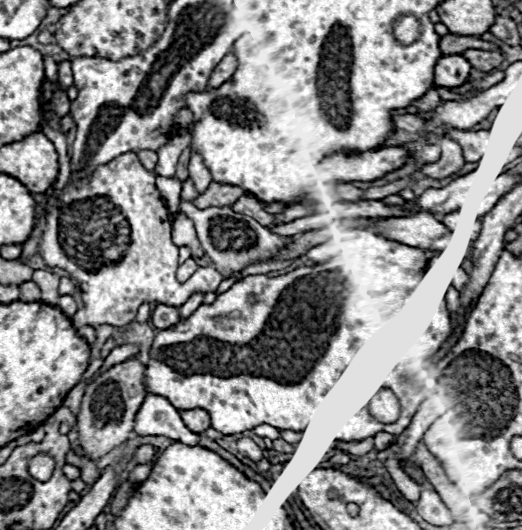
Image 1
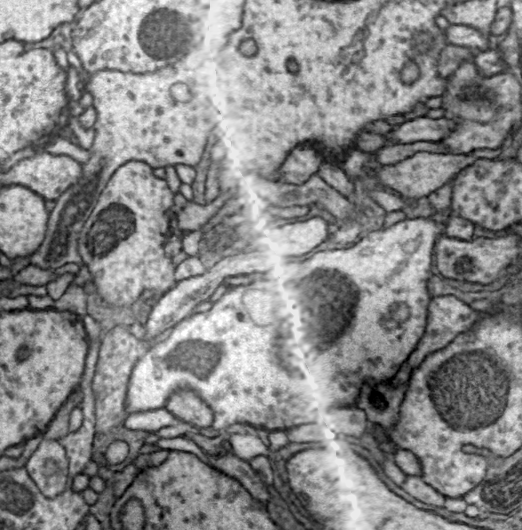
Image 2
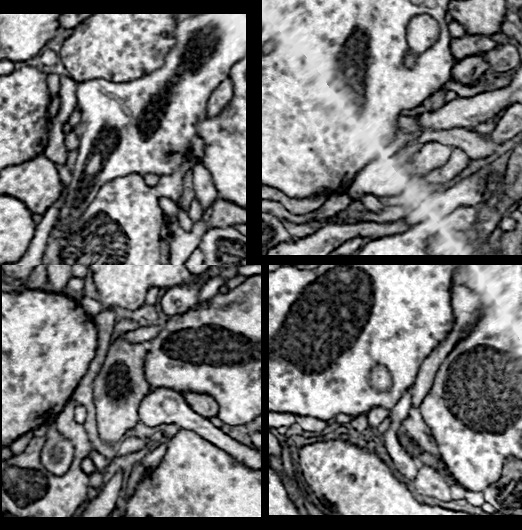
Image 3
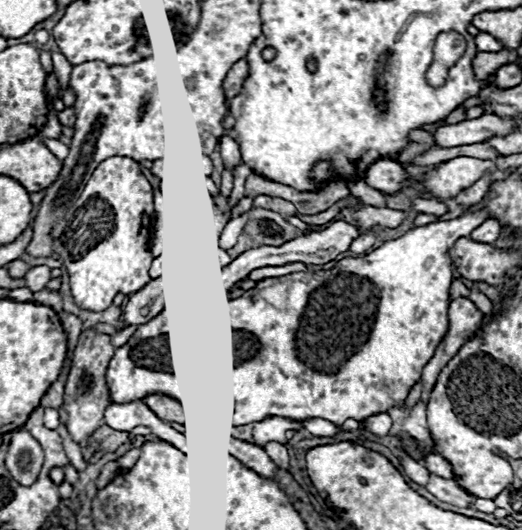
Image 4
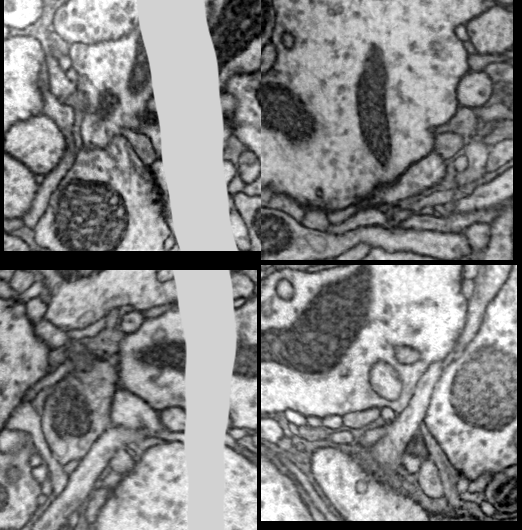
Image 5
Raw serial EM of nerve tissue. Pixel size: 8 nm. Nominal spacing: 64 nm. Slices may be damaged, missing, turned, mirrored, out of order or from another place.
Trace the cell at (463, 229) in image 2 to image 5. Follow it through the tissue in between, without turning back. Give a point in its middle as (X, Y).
(478, 234)

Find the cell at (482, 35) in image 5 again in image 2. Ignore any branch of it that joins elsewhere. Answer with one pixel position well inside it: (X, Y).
(480, 13)

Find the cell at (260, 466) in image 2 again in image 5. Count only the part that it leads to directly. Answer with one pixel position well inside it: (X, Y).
(268, 429)

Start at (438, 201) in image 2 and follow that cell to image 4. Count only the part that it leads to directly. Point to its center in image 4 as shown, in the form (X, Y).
(477, 191)

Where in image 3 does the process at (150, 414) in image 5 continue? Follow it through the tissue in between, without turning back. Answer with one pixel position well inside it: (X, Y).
(164, 406)

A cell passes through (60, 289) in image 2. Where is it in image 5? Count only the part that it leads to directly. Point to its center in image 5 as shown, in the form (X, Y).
(21, 281)

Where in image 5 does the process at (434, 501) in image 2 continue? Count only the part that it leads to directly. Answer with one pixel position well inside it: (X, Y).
(428, 478)

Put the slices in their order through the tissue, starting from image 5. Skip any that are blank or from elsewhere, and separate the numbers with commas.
5, 1, 3, 4, 2

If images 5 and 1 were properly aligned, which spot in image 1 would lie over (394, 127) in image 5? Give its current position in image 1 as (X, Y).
(357, 110)

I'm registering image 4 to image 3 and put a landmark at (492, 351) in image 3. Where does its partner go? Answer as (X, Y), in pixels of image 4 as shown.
(489, 358)

